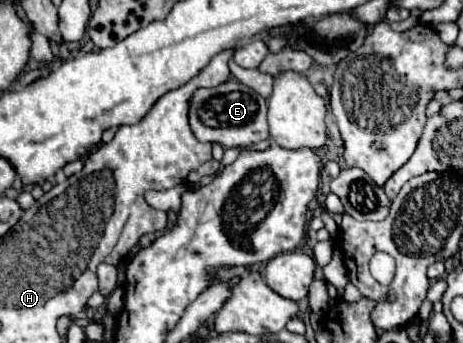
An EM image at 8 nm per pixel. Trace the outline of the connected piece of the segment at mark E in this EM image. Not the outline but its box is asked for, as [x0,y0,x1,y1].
[188,79,270,149]

